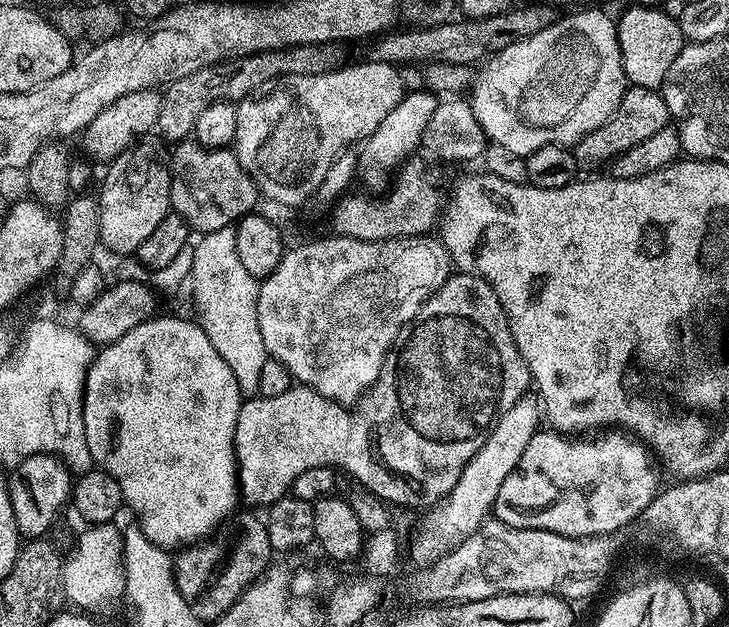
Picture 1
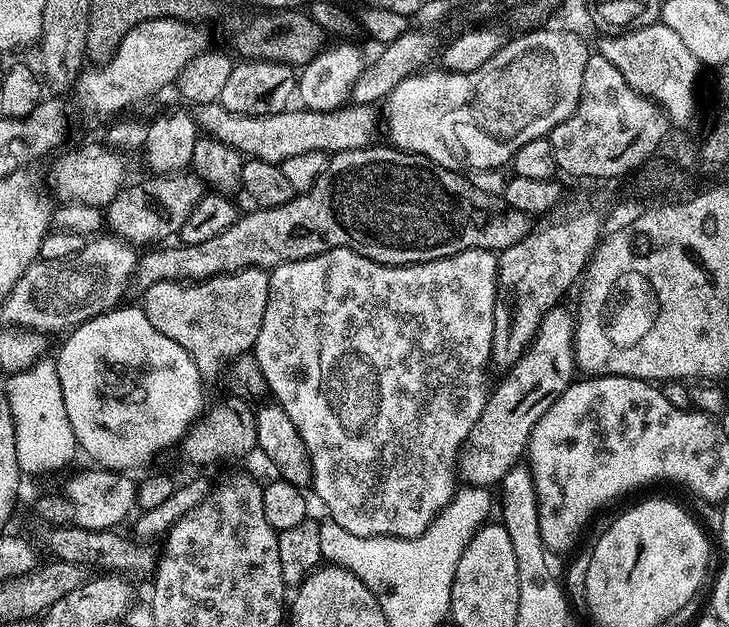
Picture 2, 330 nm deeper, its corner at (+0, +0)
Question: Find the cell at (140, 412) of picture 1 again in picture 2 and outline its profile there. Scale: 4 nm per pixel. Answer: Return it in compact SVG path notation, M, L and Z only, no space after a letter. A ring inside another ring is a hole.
M117 306L71 329L63 337L60 353L54 356L58 382L62 384L62 402L66 402L66 418L70 418L79 451L109 470L132 470L128 468L146 463L171 444L179 445L206 408L205 381L190 354L178 342L166 338L166 334L158 334L150 326L143 307L124 307Z

